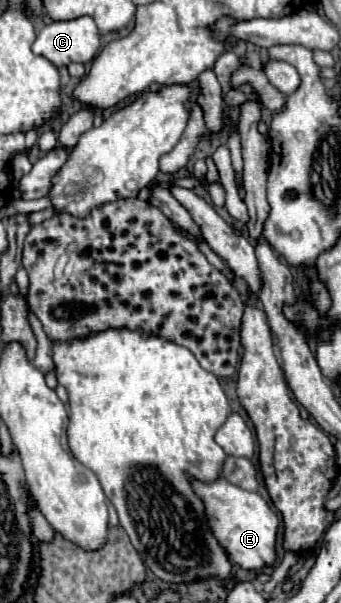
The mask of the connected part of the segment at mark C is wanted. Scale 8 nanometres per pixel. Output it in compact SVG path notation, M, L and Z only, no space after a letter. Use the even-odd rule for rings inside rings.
M75 18L51 22L41 28L33 42L33 52L47 58L53 66L63 68L73 62L91 62L99 50L99 32L93 18Z

